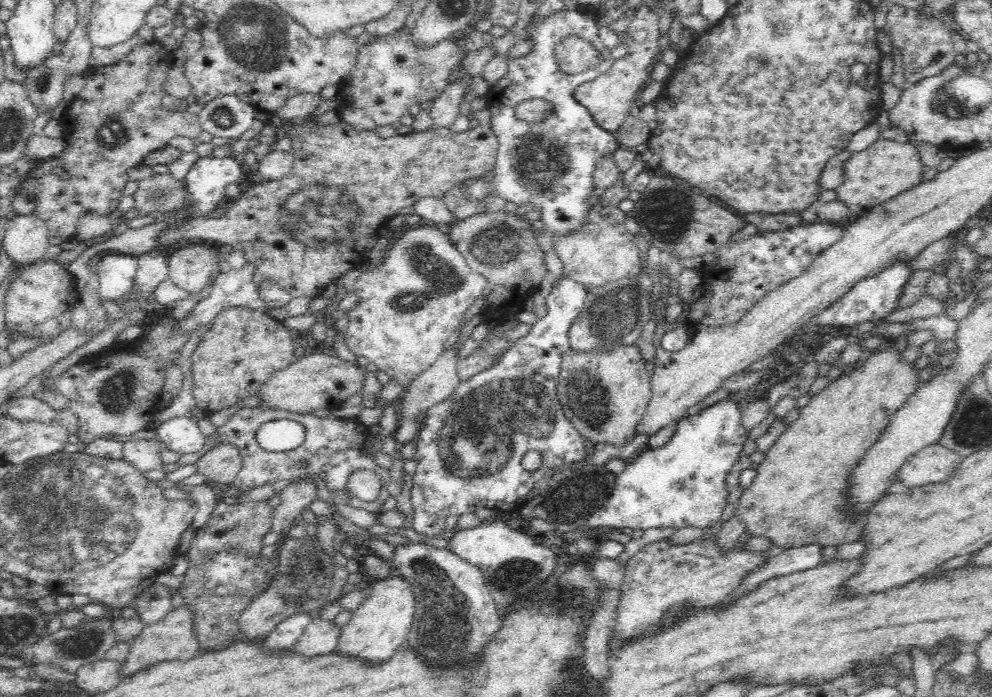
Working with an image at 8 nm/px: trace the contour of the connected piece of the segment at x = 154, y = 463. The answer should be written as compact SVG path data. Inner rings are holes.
M157 438L130 440L130 442L124 443L123 460L128 461L143 472L162 468L159 440Z

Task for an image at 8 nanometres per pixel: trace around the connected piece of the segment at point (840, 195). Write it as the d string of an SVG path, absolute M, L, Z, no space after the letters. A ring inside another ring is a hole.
M879 138L865 150L852 153L844 164L844 182L835 188L837 199L844 202L856 216L910 190L922 182L923 164L918 152L912 142Z

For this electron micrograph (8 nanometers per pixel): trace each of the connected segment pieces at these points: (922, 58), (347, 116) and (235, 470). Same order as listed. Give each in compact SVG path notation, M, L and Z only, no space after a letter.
M891 4L886 16L886 34L892 46L900 49L904 63L904 76L908 86L919 80L937 75L954 63L958 52L952 45L950 28L933 16L919 14L918 10L903 5Z
M409 27L378 37L359 46L356 66L338 84L334 98L335 112L359 131L374 130L378 126L399 124L401 116L408 114L415 105L433 101L449 86L448 76L460 70L466 52L454 36L434 46L420 48L413 41Z
M219 444L196 462L196 473L205 476L216 487L223 487L237 477L242 467L240 450L231 444Z

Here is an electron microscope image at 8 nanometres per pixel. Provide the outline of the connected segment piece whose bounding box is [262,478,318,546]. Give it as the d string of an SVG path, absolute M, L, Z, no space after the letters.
M301 478L280 489L280 504L273 508L272 528L264 536L262 543L274 545L282 541L285 532L298 520L302 510L318 499L314 479Z

